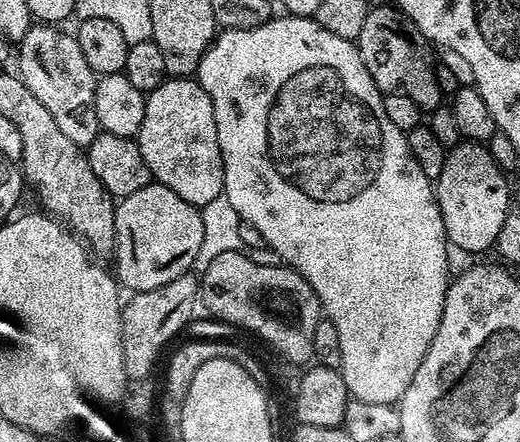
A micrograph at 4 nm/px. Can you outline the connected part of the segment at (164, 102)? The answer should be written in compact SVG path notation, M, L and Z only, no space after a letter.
M168 77L156 89L146 95L144 104L146 105L146 113L142 117L142 129L138 136L138 142L142 149L142 157L146 157L146 165L150 165L153 180L166 185L166 189L174 189L174 193L178 193L178 197L182 197L182 201L190 201L190 205L199 208L205 207L210 201L214 201L214 197L223 195L224 162L218 145L218 125L214 125L214 105L210 105L210 97L206 93L206 89L202 89L202 85L192 77Z

